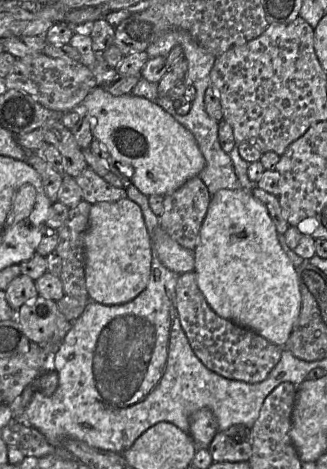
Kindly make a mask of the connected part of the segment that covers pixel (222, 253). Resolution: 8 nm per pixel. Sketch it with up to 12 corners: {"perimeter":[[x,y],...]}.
{"perimeter":[[251,191],[212,196],[193,252],[211,309],[284,347],[297,268]]}

